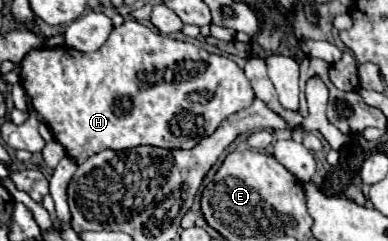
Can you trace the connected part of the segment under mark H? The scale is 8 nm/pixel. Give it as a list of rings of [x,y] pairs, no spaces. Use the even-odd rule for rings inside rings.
[[[134,18],[114,28],[100,50],[92,54],[70,50],[68,46],[32,50],[22,60],[22,78],[54,78],[54,104],[32,104],[32,108],[38,112],[38,118],[48,124],[66,154],[78,164],[108,148],[124,150],[148,144],[168,150],[190,150],[204,136],[210,136],[222,120],[248,108],[254,100],[254,90],[234,60],[208,54],[196,44],[156,34]],[[58,78],[64,78],[62,86],[58,86]]]

